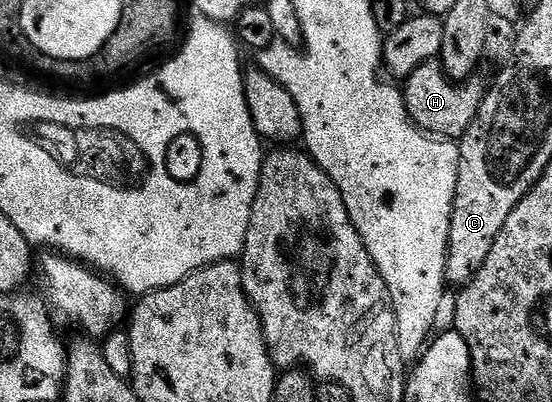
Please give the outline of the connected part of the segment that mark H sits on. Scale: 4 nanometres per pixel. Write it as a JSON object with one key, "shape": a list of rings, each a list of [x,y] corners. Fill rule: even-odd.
{"shape":[[[435,60],[420,64],[420,68],[416,68],[416,72],[412,72],[405,78],[404,85],[401,87],[402,99],[408,108],[408,116],[428,135],[443,140],[462,139],[468,132],[468,128],[472,128],[472,120],[476,120],[476,116],[480,112],[480,104],[486,98],[488,86],[487,83],[482,83],[480,78],[475,76],[467,78],[465,82],[457,83],[446,75],[441,61]]]}

